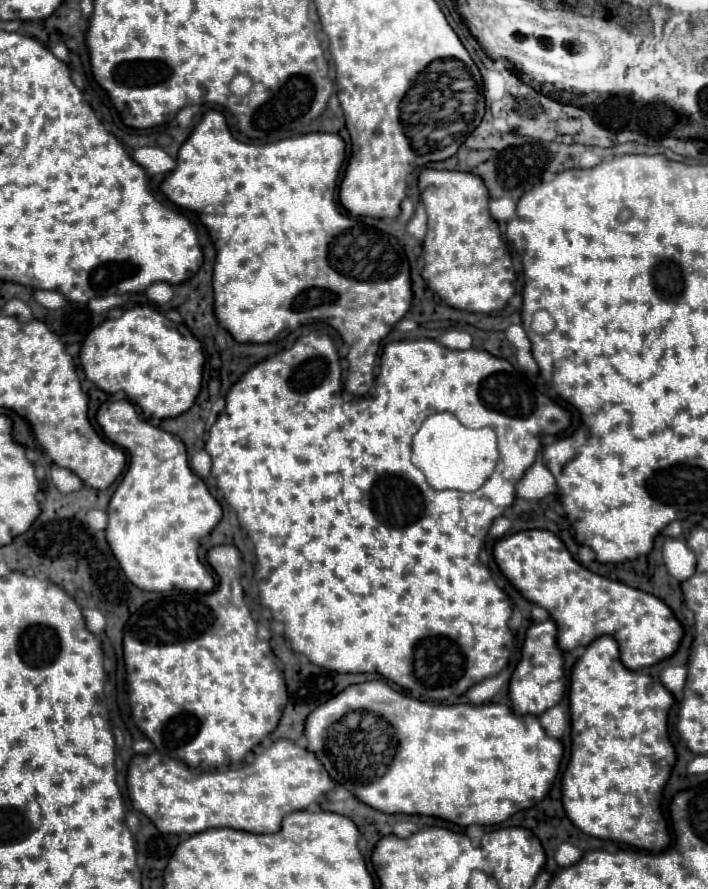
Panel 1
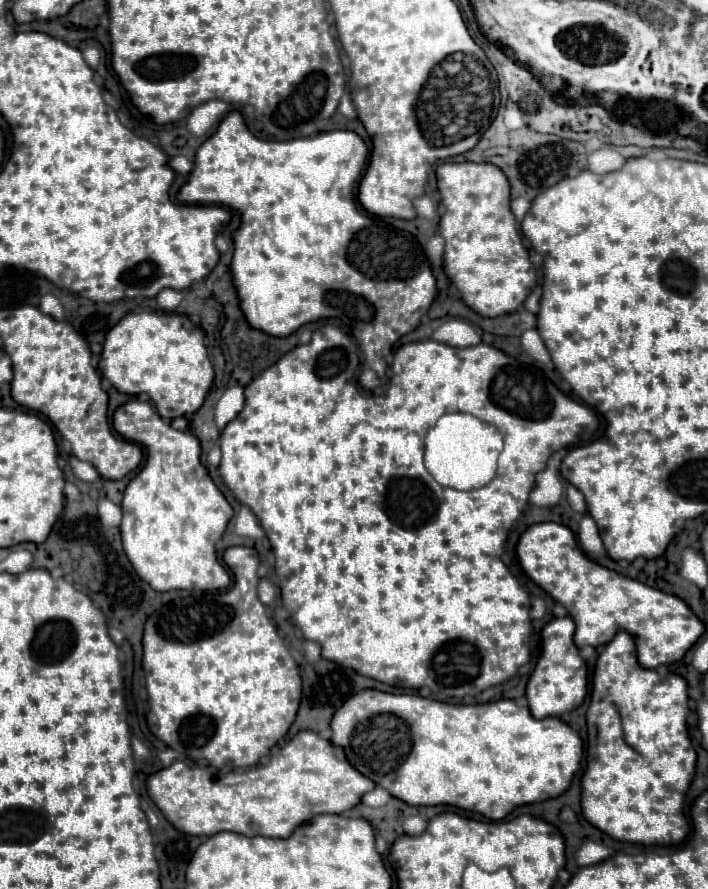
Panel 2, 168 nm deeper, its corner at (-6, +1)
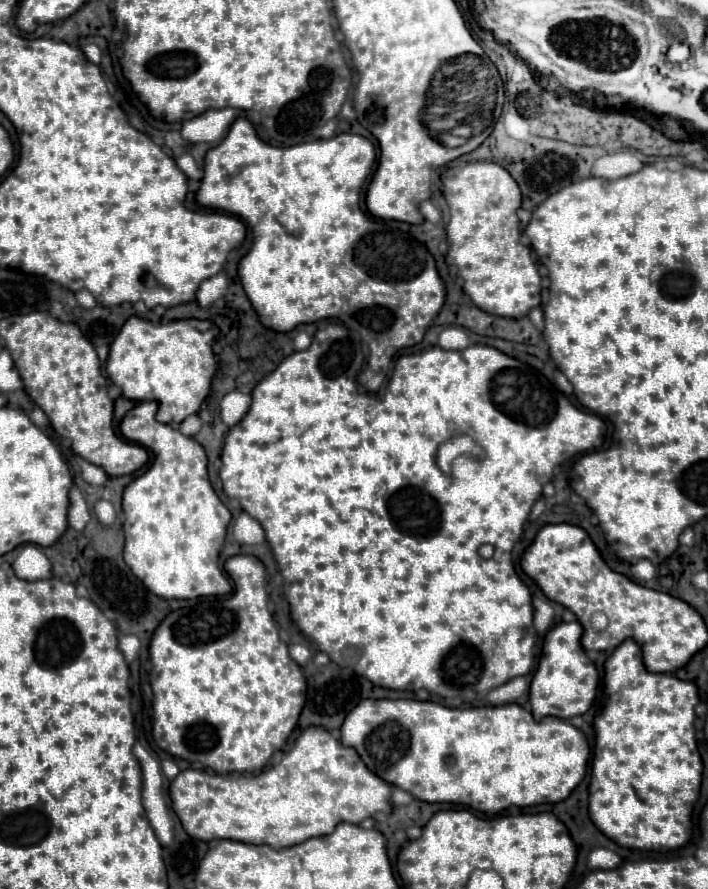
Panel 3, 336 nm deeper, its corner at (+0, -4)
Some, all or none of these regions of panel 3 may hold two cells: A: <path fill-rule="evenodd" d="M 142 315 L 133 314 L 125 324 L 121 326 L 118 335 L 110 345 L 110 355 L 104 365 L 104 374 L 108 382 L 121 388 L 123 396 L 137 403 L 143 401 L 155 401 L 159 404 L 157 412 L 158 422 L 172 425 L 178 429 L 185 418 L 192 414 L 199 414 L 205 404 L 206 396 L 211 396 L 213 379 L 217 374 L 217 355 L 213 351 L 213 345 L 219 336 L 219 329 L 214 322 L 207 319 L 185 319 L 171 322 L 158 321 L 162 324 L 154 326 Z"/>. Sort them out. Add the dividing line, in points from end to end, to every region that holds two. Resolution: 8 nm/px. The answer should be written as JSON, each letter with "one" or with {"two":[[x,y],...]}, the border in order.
{"A":"one"}

